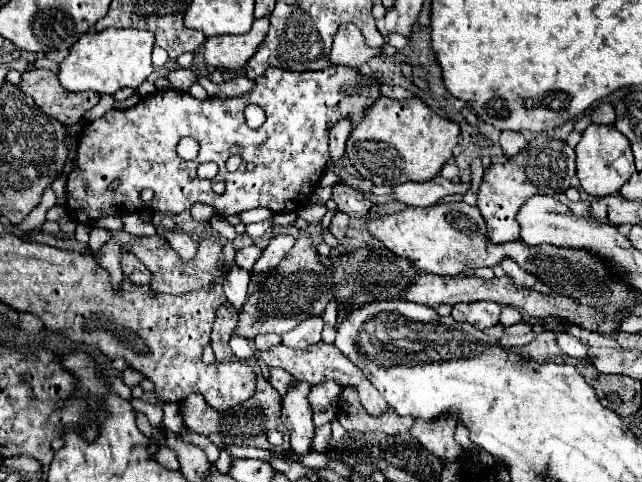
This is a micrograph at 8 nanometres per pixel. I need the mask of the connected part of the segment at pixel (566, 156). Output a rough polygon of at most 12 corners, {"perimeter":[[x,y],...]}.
{"perimeter":[[534,138],[492,164],[478,192],[488,242],[518,240],[534,194],[570,188],[574,150]]}

